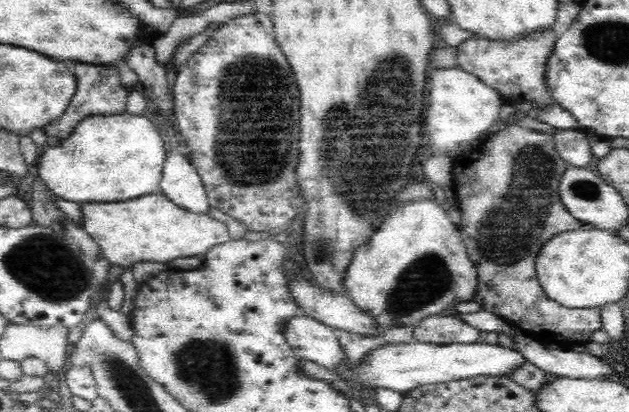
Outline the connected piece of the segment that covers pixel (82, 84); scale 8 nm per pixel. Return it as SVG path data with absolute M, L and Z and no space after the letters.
M69 62L66 67L76 78L76 91L70 98L69 106L59 119L47 126L41 126L46 136L57 136L63 140L73 134L79 122L85 118L93 117L95 114L123 114L126 112L126 102L131 89L121 85L121 66L89 65L87 62Z

